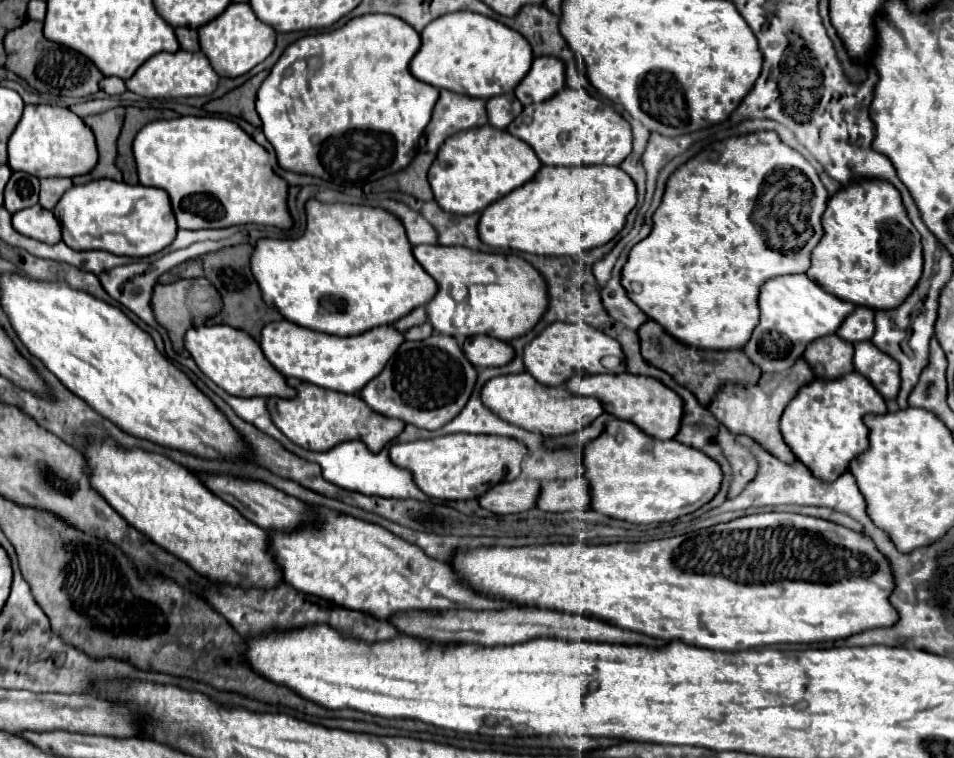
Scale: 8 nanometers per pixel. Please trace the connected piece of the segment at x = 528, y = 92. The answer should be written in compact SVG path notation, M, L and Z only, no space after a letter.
M540 56L534 58L530 72L514 88L514 94L524 106L528 106L548 100L548 96L560 92L564 84L564 64L554 56Z

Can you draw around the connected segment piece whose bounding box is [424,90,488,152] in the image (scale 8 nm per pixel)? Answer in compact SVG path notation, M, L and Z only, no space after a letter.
M440 90L440 98L434 106L432 120L424 130L426 150L438 152L442 142L452 134L484 124L488 124L484 100Z

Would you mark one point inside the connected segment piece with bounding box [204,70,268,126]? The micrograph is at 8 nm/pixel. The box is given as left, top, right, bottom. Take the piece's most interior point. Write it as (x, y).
(240, 102)

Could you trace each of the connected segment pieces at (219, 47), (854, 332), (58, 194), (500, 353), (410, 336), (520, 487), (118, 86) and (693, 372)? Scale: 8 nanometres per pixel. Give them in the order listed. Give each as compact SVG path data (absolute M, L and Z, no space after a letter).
M232 2L216 20L198 28L198 40L218 76L238 78L270 56L276 44L276 32L256 18L250 4Z
M856 306L852 316L840 324L836 334L848 342L860 342L870 340L874 334L874 310L868 306Z
M44 178L44 180L40 180L40 206L54 210L54 206L62 198L62 194L72 186L74 184L70 178Z
M484 334L466 338L462 344L462 350L476 368L504 366L514 358L514 348L508 342L502 342Z
M426 322L426 324L422 324L422 326L410 328L408 332L404 332L404 336L406 336L406 340L424 340L424 338L428 338L432 332L434 332L432 324Z
M520 476L512 482L496 484L496 488L490 488L488 494L478 498L478 502L482 508L494 514L518 514L534 508L538 502L538 494L540 480Z
M102 78L100 90L104 90L110 96L118 96L118 94L126 92L126 86L124 86L124 80L120 80L120 78Z
M650 318L638 328L638 336L640 336L644 360L648 360L652 366L668 372L678 384L686 386L704 406L710 404L710 400L716 396L718 388L724 386L726 382L752 384L760 378L758 364L754 364L740 348L736 348L736 350L698 350L698 348L692 348L692 346L686 346L686 344L678 342L676 338L672 338L658 322L654 322Z

